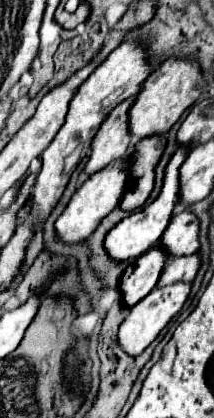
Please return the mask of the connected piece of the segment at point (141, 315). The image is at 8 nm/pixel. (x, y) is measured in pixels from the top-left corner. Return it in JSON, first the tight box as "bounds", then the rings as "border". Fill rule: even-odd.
{"bounds":[119,281,191,355],"border":[[[181,281],[175,285],[153,289],[145,299],[141,299],[135,307],[131,307],[127,319],[123,321],[123,325],[119,329],[119,345],[125,349],[125,353],[129,353],[129,355],[143,353],[157,339],[157,335],[163,331],[163,327],[181,311],[189,293],[191,293],[191,283]]]}

